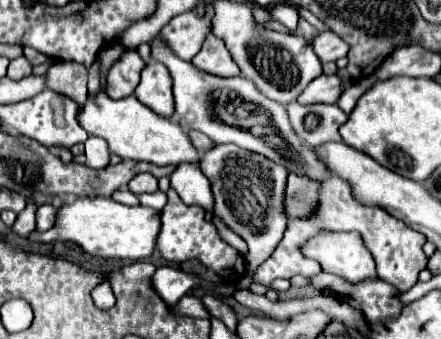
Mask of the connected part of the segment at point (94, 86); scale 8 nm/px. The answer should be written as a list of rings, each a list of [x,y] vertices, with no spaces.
[[[99,58],[97,62],[89,68],[89,94],[95,94],[101,90],[101,80],[99,80]]]

